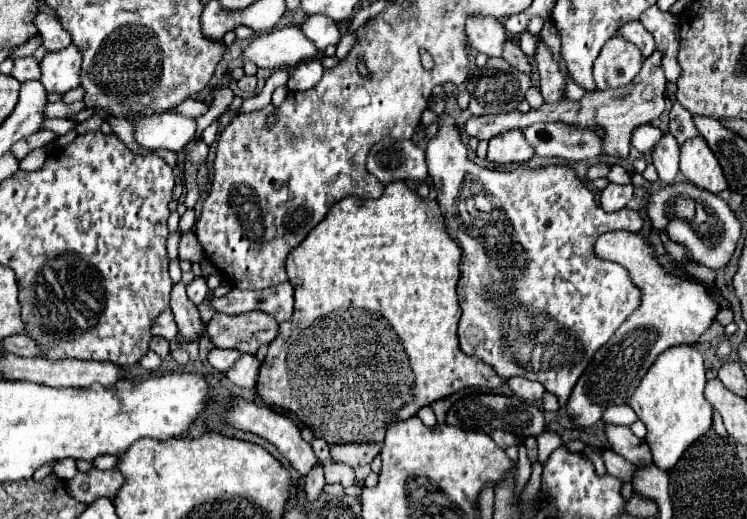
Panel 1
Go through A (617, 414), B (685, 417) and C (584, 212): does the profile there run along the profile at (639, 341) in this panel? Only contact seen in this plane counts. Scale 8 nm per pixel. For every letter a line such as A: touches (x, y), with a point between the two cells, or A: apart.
A: touches (609, 407)
B: touches (651, 365)
C: touches (627, 315)

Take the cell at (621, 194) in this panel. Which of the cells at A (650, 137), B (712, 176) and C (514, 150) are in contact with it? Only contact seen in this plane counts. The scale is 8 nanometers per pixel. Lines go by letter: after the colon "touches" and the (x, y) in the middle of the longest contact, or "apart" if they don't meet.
A: apart
B: apart
C: apart

